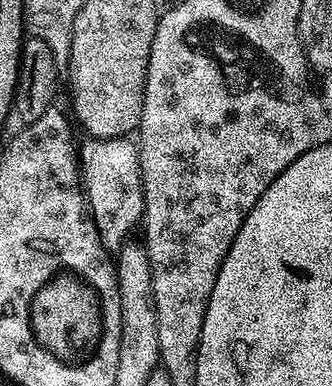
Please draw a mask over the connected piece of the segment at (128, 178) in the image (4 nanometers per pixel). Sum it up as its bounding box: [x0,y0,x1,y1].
[78,138,143,252]

